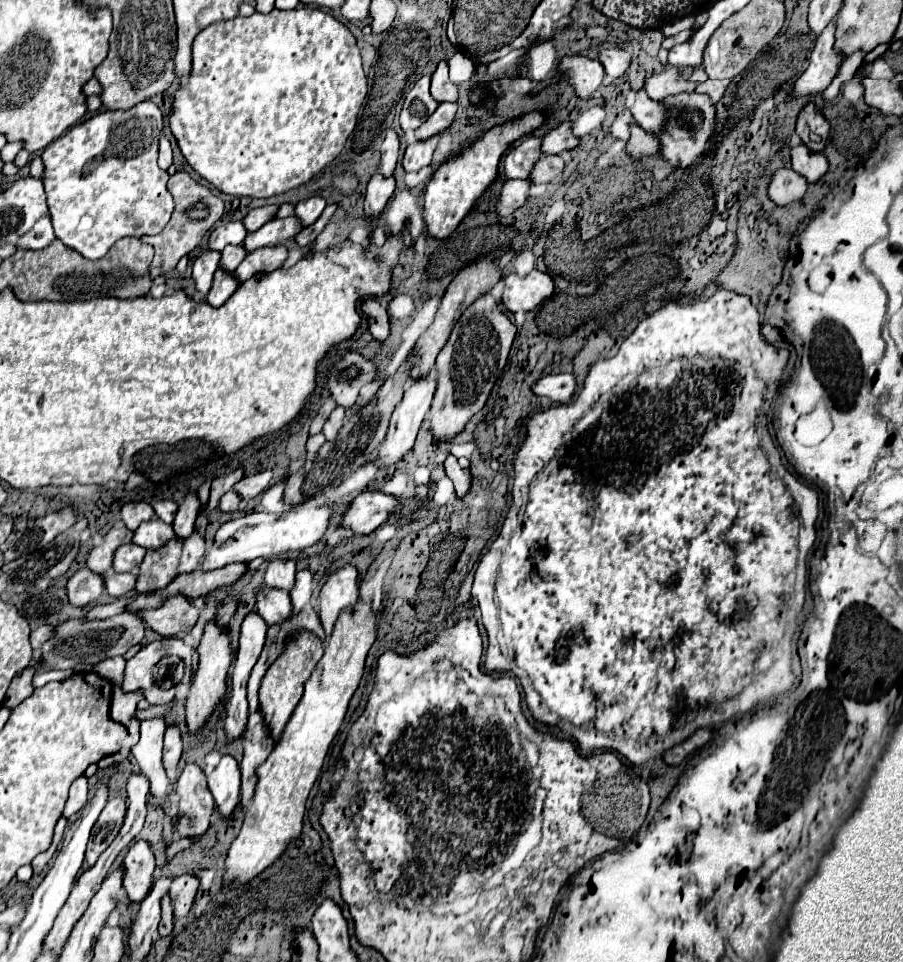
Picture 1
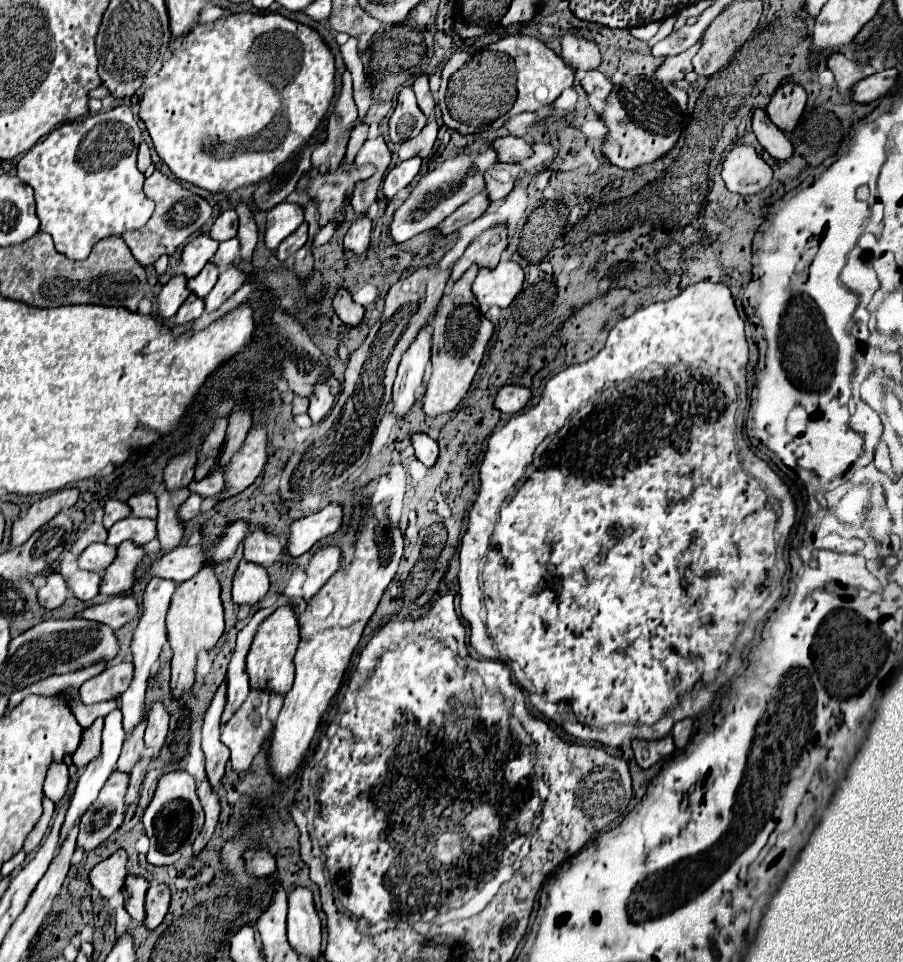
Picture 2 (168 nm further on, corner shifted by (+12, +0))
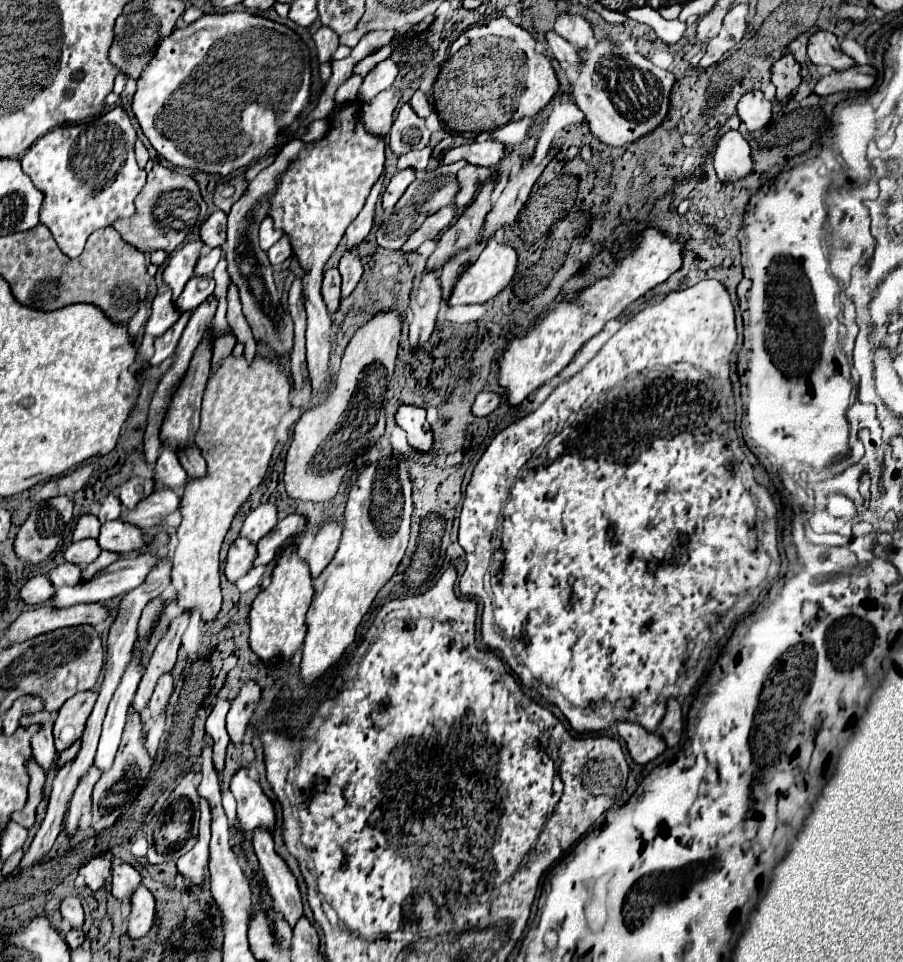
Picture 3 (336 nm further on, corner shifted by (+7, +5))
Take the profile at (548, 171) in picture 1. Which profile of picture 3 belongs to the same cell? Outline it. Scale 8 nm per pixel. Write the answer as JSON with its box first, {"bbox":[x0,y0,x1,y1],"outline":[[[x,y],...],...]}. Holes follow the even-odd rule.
{"bbox":[452,165,492,209],"outline":[[[466,165],[462,171],[458,171],[458,195],[454,197],[452,205],[456,209],[464,209],[466,205],[470,205],[476,197],[478,185],[482,185],[484,181],[488,181],[492,177],[492,171],[486,167],[474,167],[474,165]]]}

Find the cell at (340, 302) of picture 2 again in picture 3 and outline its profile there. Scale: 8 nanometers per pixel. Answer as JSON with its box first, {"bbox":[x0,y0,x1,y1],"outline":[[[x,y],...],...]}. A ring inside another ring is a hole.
{"bbox":[322,269,340,311],"outline":[[[338,269],[324,271],[322,299],[328,307],[328,311],[338,311],[338,305],[340,305],[340,273],[338,273]]]}

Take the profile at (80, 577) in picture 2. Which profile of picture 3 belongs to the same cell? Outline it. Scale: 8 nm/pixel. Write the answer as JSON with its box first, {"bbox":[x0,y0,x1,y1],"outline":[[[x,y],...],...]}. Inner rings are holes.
{"bbox":[48,563,80,587],"outline":[[[60,563],[48,573],[48,579],[50,579],[50,583],[54,583],[54,587],[78,585],[80,583],[80,567],[72,565],[72,563]]]}

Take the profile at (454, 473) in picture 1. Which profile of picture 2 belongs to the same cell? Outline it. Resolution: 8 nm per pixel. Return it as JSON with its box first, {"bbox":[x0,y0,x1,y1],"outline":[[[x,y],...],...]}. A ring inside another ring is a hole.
{"bbox":[413,434,439,468],"outline":[[[413,434],[413,448],[415,448],[415,456],[427,466],[433,468],[437,464],[439,458],[439,446],[433,438],[429,438],[427,434]]]}

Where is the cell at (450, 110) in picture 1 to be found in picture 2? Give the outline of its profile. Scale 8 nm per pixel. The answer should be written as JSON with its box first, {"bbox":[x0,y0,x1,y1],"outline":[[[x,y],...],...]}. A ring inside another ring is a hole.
{"bbox":[399,118,439,160],"outline":[[[433,118],[425,124],[425,128],[419,132],[419,136],[415,136],[413,140],[405,140],[405,144],[399,146],[399,160],[407,160],[413,156],[427,158],[433,150],[435,140],[437,140],[437,132],[439,132],[439,124]]]}

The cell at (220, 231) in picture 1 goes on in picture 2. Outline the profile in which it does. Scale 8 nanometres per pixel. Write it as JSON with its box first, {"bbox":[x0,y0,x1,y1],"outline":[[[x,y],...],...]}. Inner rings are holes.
{"bbox":[181,234,219,278],"outline":[[[197,234],[189,240],[189,244],[183,248],[183,268],[181,272],[187,278],[193,278],[201,272],[201,268],[213,258],[213,252],[217,252],[219,242],[213,240],[209,234]]]}

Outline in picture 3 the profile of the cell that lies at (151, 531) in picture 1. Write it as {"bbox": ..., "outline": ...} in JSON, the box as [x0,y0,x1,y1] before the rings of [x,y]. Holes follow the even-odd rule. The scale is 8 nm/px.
{"bbox":[98,519,144,555],"outline":[[[116,519],[116,521],[102,523],[100,535],[98,535],[98,545],[102,551],[112,551],[112,553],[122,555],[132,549],[140,549],[144,545],[144,537],[138,527],[132,527],[128,523],[122,523],[120,519]]]}

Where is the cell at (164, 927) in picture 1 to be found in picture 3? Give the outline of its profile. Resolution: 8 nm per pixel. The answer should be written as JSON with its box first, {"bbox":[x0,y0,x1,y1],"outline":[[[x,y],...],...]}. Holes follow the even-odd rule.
{"bbox":[112,863,142,901],"outline":[[[114,863],[112,865],[112,895],[120,901],[128,901],[132,891],[140,885],[142,877],[130,863]]]}

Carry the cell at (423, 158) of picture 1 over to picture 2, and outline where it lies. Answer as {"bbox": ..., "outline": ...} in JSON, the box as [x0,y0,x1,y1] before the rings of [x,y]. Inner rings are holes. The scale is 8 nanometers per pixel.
{"bbox":[383,156,421,200],"outline":[[[419,156],[399,162],[399,164],[387,174],[387,178],[385,178],[385,184],[383,184],[385,196],[391,200],[401,188],[405,188],[405,186],[417,176],[419,168],[421,168],[421,158],[419,158]]]}

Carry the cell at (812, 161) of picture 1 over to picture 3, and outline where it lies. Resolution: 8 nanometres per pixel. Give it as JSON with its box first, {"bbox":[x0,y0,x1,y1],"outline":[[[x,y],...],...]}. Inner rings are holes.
{"bbox":[736,89,770,131],"outline":[[[752,89],[748,93],[744,93],[736,105],[738,117],[742,119],[742,123],[748,127],[748,131],[756,131],[762,129],[770,123],[770,101],[764,97],[762,91]]]}

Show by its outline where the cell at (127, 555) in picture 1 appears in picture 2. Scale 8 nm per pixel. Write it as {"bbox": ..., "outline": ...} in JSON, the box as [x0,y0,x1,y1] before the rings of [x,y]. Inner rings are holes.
{"bbox":[79,542,117,574],"outline":[[[95,542],[91,544],[81,556],[79,556],[79,568],[93,570],[103,574],[105,568],[113,562],[113,556],[117,556],[117,548],[109,548],[109,544]]]}

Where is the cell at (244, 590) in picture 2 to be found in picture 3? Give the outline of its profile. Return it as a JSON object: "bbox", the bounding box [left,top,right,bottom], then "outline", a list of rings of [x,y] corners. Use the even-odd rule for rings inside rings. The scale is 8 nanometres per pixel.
{"bbox":[224,537,256,583],"outline":[[[238,537],[230,549],[228,549],[228,557],[226,557],[226,567],[224,567],[224,575],[230,583],[234,583],[236,579],[240,579],[242,575],[248,573],[248,569],[252,569],[252,561],[256,557],[256,545],[250,543],[246,537]]]}

